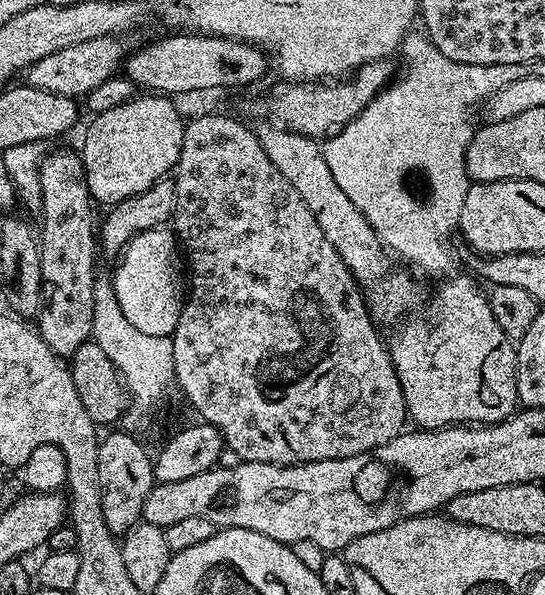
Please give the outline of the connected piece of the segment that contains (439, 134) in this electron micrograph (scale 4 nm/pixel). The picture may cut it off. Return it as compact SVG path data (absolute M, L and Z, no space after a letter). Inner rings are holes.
M418 31L408 32L401 45L402 51L406 51L407 73L384 88L340 133L328 139L322 149L337 186L345 190L349 202L353 202L353 206L357 206L365 216L384 248L394 255L396 252L411 264L420 264L420 269L425 270L443 264L443 260L439 260L439 252L443 252L443 236L450 236L447 228L458 229L459 226L461 206L469 187L467 147L477 127L476 121L471 121L475 107L478 104L480 107L488 96L501 90L509 81L516 80L521 68L517 64L453 62L445 58L445 54L441 54L441 50L437 50L422 31ZM411 168L427 172L427 180L431 180L431 204L423 204L423 208L419 208L419 204L407 196L407 188L403 188L403 176L407 176Z

